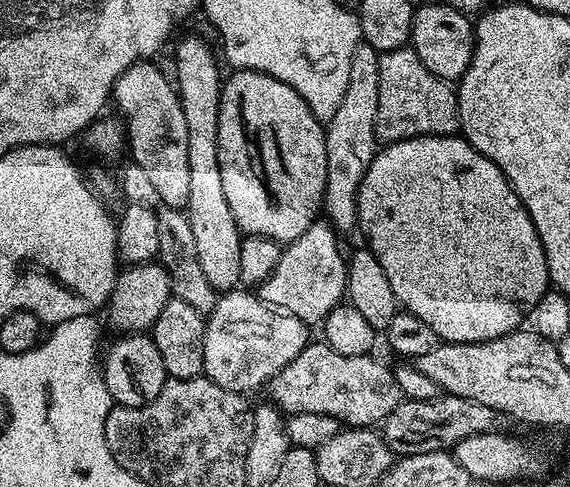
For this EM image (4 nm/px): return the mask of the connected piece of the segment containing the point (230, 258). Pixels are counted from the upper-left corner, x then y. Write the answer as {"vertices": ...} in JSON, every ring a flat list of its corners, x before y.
{"vertices":[[188,36,176,44,176,76,174,87,180,97,182,114,186,118,188,131,188,166,190,172,190,192,186,205,186,215,193,230,197,262,206,274,206,282,217,290,232,290,240,284,238,274,238,250,242,233,226,206,226,194,222,194,222,174,218,170,218,110,220,109,220,89,222,75,208,44,196,36]]}

